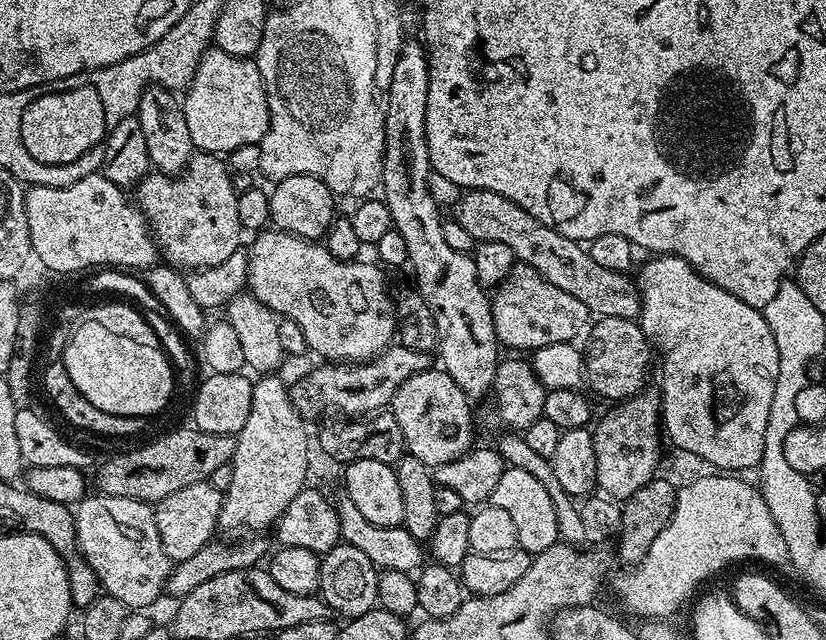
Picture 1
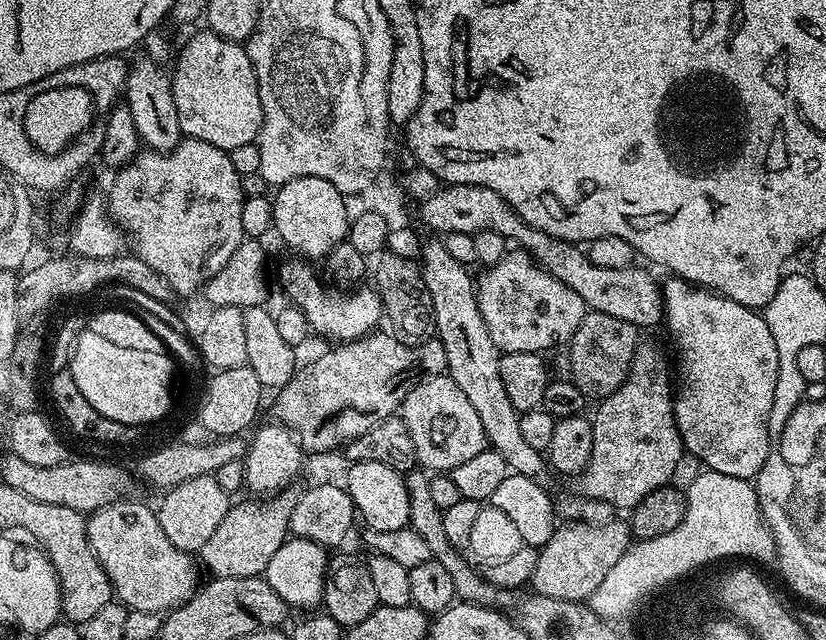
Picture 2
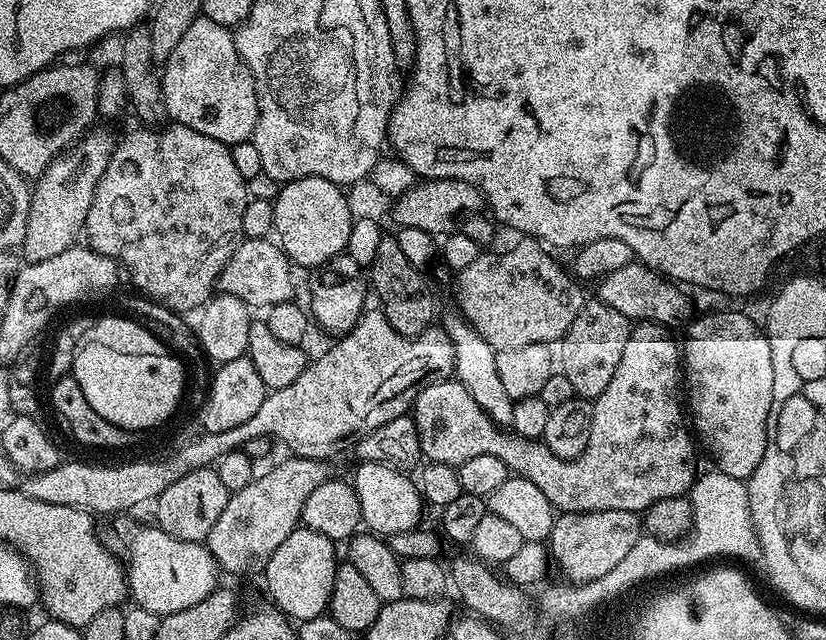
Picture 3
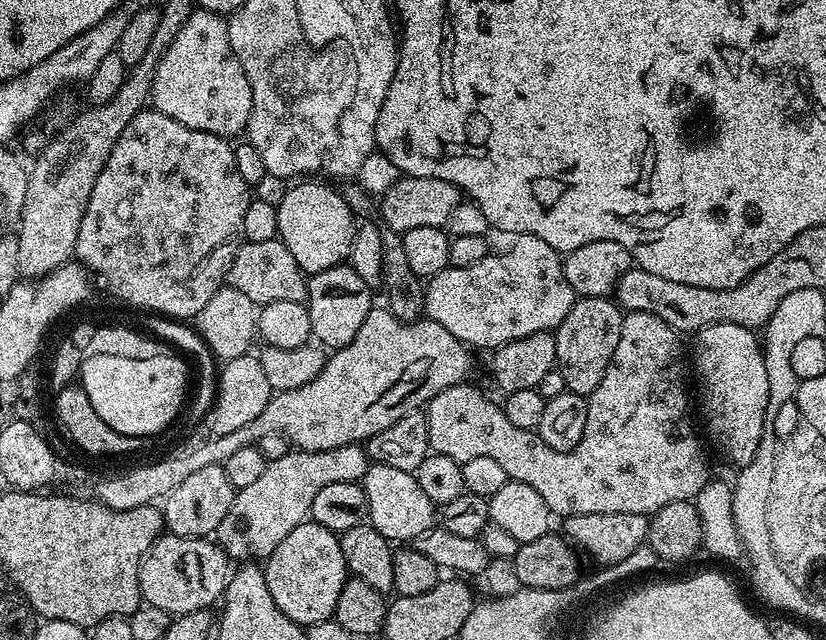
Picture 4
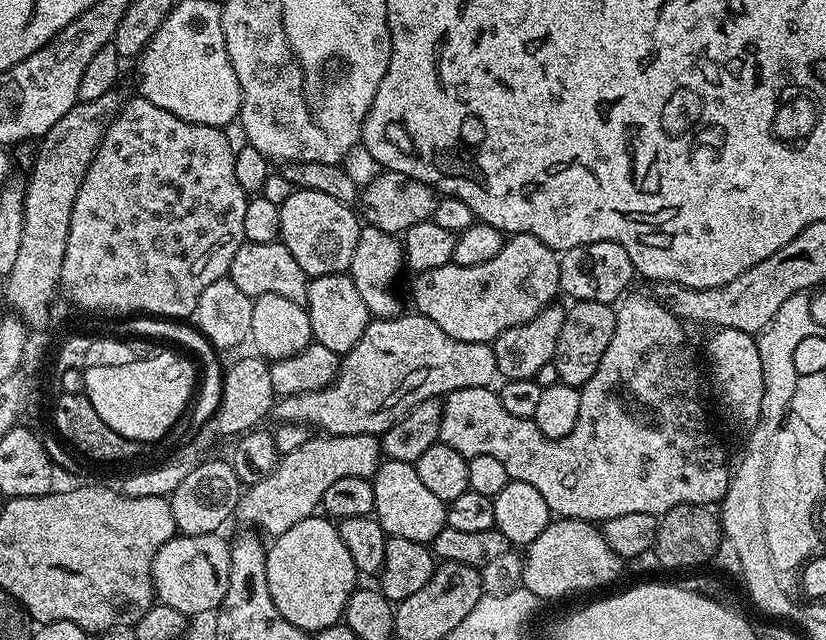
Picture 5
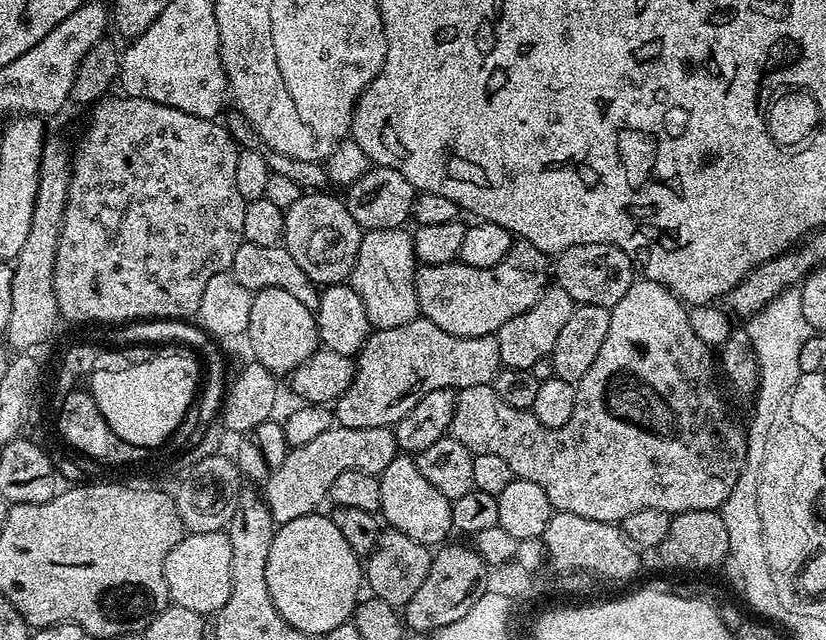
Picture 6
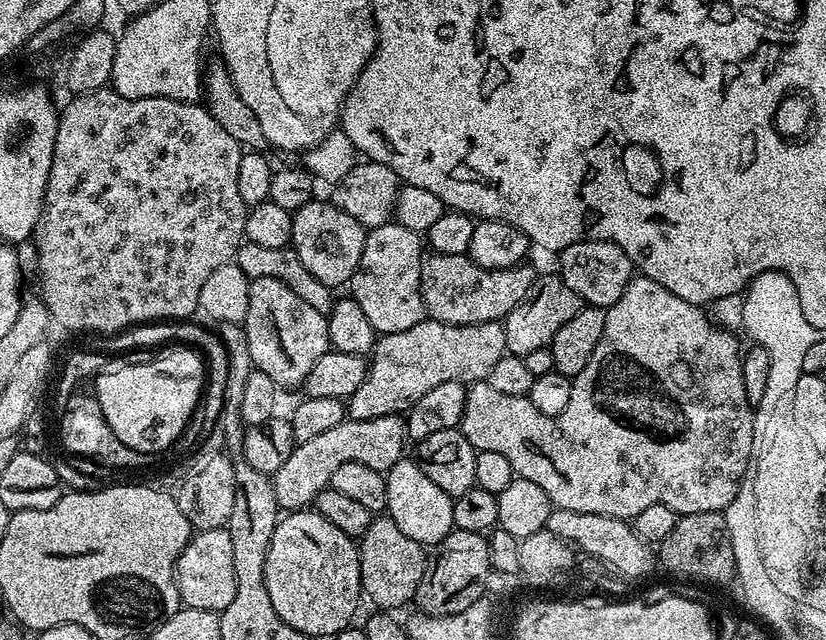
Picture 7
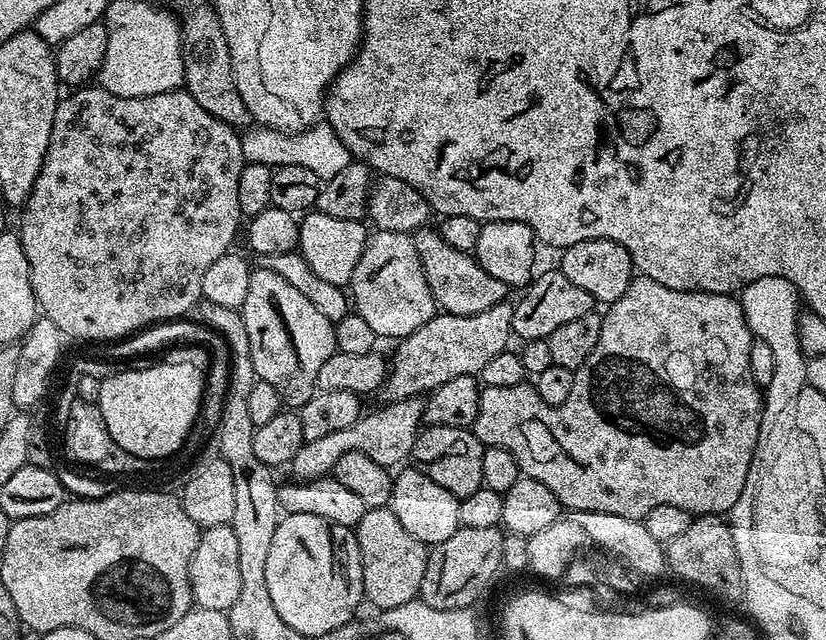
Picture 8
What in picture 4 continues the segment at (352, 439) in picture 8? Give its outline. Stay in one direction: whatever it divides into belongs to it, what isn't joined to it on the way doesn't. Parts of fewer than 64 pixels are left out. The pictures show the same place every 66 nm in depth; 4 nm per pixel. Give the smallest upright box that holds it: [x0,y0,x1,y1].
[214,444,370,562]

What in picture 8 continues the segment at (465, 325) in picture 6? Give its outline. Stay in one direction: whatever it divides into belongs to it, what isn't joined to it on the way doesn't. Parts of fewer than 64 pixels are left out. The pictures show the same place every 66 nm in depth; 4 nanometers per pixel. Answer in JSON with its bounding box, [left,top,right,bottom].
[412,227,510,316]

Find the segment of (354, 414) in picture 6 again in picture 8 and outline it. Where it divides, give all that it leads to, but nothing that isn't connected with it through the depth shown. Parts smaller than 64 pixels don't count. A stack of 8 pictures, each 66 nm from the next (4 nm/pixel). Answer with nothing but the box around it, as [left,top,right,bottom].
[382,302,513,401]

